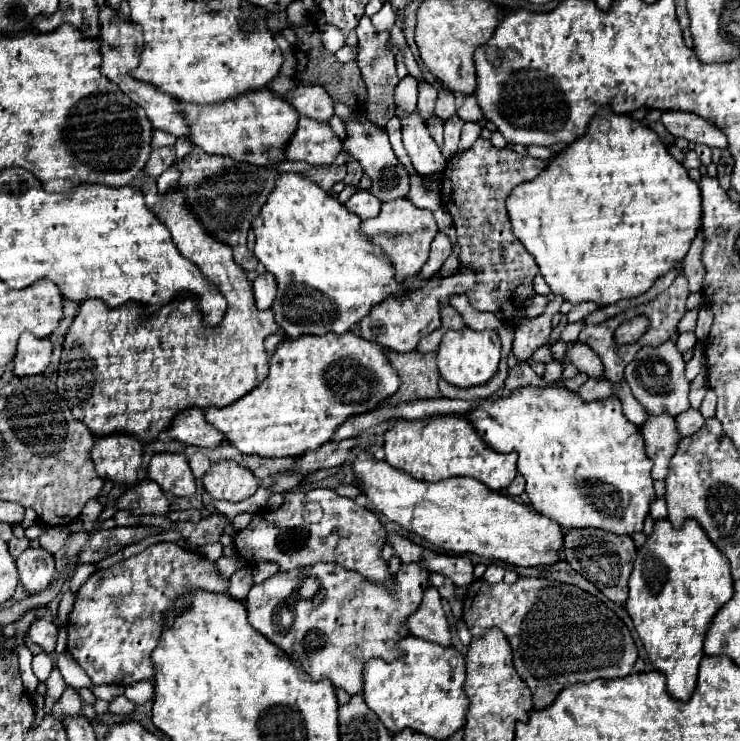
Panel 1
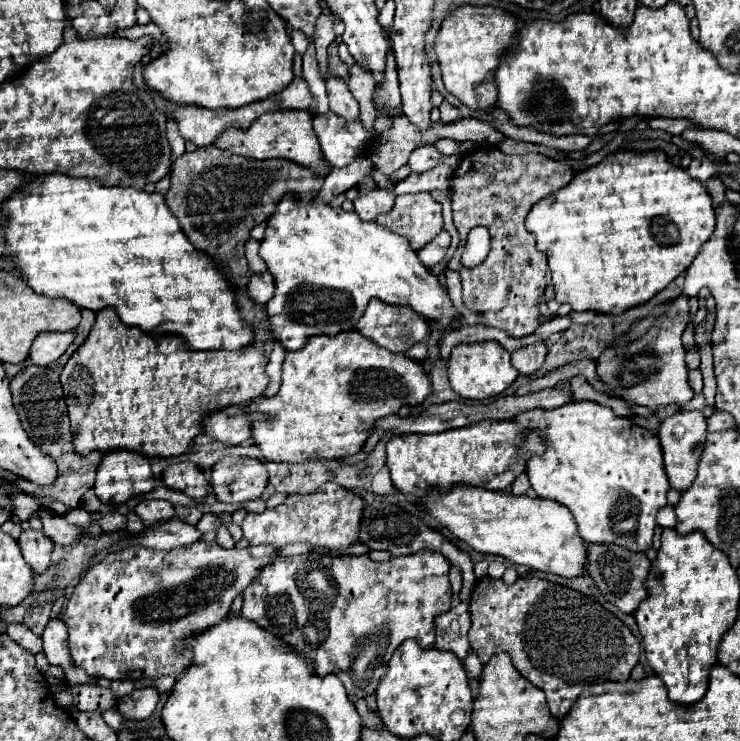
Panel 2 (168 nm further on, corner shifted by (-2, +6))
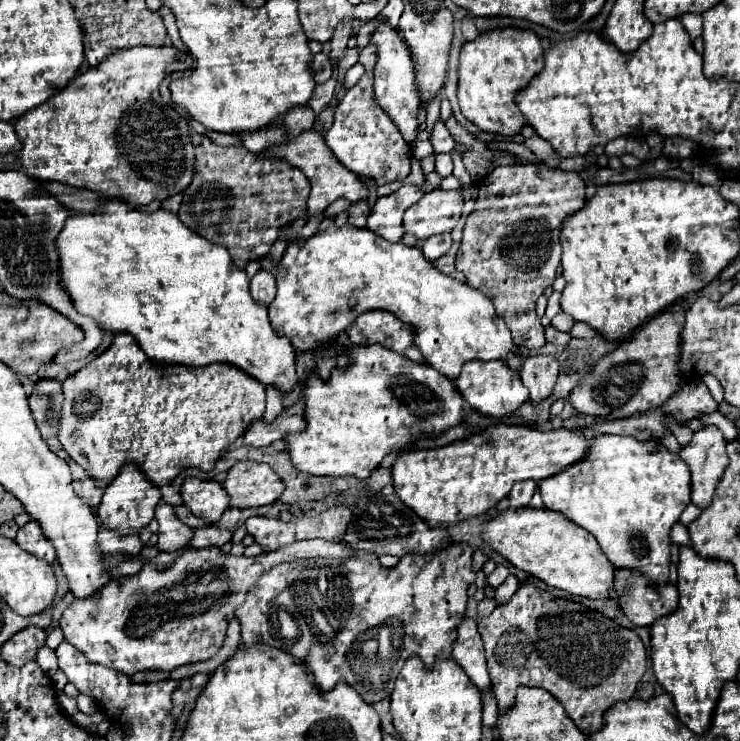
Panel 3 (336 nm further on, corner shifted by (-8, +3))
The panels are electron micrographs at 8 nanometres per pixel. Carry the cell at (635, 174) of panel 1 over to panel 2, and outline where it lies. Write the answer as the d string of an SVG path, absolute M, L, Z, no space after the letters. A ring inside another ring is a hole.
M632 150L612 152L598 166L592 166L592 168L576 174L572 184L568 184L568 188L562 188L560 192L556 192L556 196L546 196L544 200L540 200L540 204L536 204L536 208L532 208L532 212L528 214L528 220L526 220L526 228L536 236L536 242L538 242L536 246L548 256L548 266L552 272L556 300L560 304L570 304L572 310L576 310L576 312L592 310L592 312L600 312L600 314L622 314L628 308L648 302L652 296L656 296L660 290L664 290L674 278L678 278L682 272L686 272L690 268L692 260L702 250L704 242L710 240L714 226L716 226L716 214L714 214L714 206L712 206L712 198L710 198L708 190L702 186L702 182L690 178L686 170L672 166L666 160L666 154L658 152L658 150L650 150L650 152L642 152L642 154L632 152Z

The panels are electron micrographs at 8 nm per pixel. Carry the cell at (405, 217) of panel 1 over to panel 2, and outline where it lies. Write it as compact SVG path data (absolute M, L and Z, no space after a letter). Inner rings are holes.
M428 192L398 196L394 208L378 216L376 224L408 238L412 248L420 250L444 228L442 206Z

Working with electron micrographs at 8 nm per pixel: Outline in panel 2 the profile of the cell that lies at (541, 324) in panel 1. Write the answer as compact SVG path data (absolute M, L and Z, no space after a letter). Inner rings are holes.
M536 342L530 344L526 348L520 348L516 352L512 352L512 366L522 374L522 376L532 376L536 370L540 370L540 366L544 364L546 358L546 346L544 342Z

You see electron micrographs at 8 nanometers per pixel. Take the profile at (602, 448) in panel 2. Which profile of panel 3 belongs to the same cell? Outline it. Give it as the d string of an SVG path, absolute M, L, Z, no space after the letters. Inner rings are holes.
M582 427L590 443L586 459L566 467L550 479L538 481L546 509L564 513L576 525L596 537L614 567L638 569L656 583L668 581L670 527L690 503L688 465L674 465L672 455L660 441L640 441L622 435L600 435Z

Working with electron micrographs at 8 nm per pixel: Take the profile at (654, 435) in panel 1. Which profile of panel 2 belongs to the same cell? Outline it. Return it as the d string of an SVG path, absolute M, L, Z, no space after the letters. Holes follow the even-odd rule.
M678 412L674 416L664 418L658 438L664 450L664 466L670 478L670 486L674 490L684 492L692 486L696 478L696 468L700 462L700 450L702 450L702 444L706 442L706 436L708 436L708 424L702 412Z

